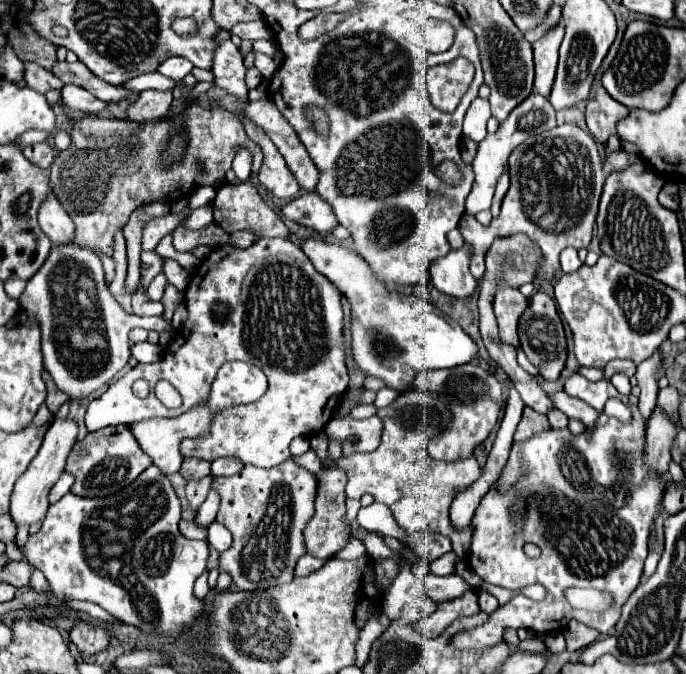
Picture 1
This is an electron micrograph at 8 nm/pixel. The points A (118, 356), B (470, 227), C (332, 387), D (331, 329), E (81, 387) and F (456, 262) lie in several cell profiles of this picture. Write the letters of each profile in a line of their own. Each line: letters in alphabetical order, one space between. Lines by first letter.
A E
B
C D
F

